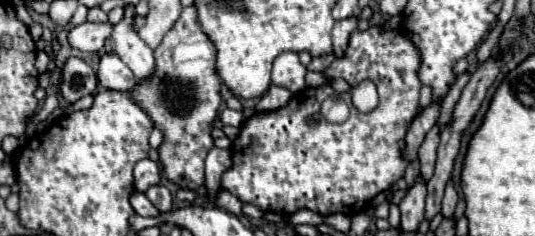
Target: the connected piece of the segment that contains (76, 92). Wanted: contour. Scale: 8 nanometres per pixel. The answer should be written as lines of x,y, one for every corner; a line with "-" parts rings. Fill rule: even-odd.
75,56
67,58
65,64
63,64
63,68
61,68
61,74
63,74
61,96
69,104
77,102
83,96
93,94
95,88
97,88
97,76
95,76
95,72
81,58
75,58

